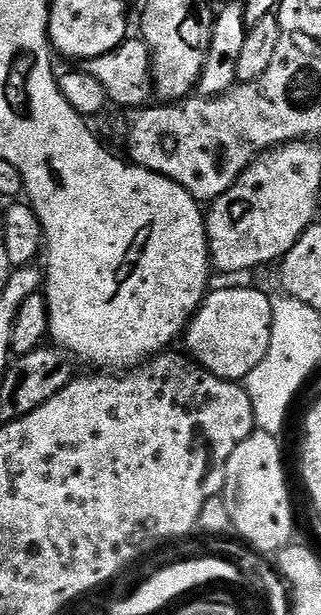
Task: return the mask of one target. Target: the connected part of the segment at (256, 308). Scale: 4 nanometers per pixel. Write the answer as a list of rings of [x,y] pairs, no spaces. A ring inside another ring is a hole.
[[[216,289],[206,296],[193,320],[189,322],[189,328],[183,334],[184,348],[198,365],[219,379],[241,383],[247,375],[251,375],[251,371],[255,371],[255,367],[259,367],[259,363],[263,363],[263,355],[267,355],[267,347],[271,343],[273,301],[257,289]]]

